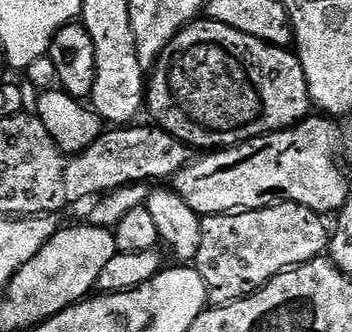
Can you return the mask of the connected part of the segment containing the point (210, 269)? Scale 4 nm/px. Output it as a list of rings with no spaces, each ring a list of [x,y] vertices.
[[[280,201],[277,205],[269,205],[267,209],[247,209],[232,213],[217,213],[214,217],[202,217],[200,251],[196,268],[206,284],[209,304],[214,307],[231,305],[233,301],[251,297],[264,288],[272,278],[323,256],[328,249],[328,225],[326,229],[322,221],[325,221],[323,214],[291,201]]]

